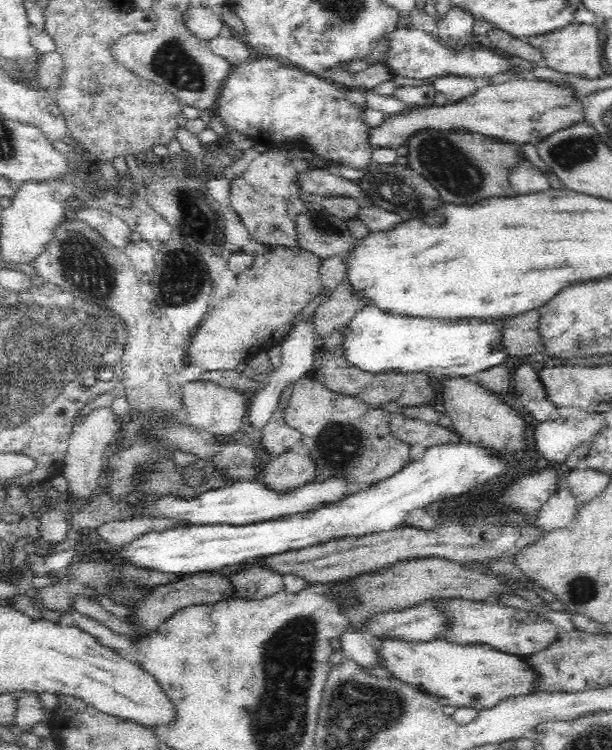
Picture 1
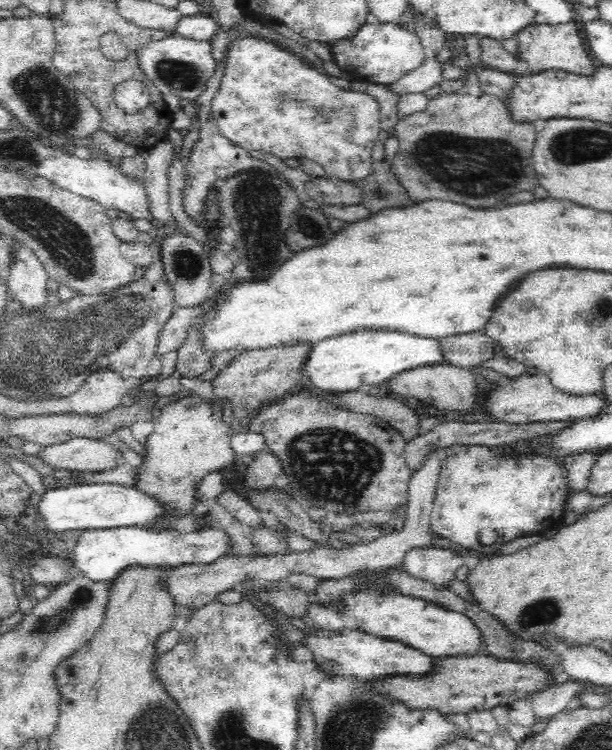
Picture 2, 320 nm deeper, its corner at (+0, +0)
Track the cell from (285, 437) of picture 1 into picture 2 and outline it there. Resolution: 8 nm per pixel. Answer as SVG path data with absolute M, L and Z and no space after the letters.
M266 447L256 453L256 456L253 456L254 460L248 464L243 480L252 489L268 490L268 488L275 486L276 478L285 473L281 461L273 452L273 450Z

